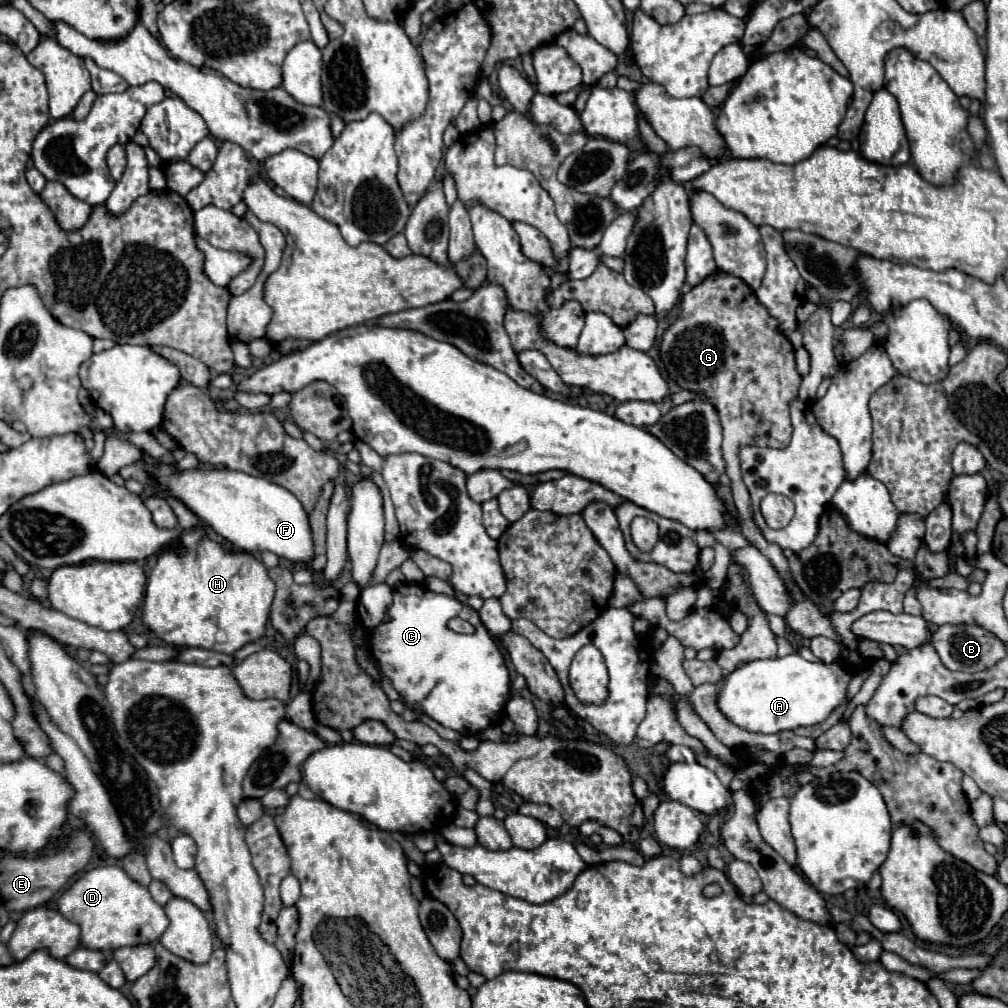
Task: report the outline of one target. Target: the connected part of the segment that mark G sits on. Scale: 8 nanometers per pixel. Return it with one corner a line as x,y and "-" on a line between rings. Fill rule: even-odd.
718,270
682,296
676,322
662,334
660,358
670,380
710,402
720,416
724,436
722,456
726,462
726,474
730,476
740,530
788,582
794,604
784,616
786,624
806,638
828,636
838,640
830,620
824,618
820,610
816,610
816,606
802,594
802,590
792,584
788,558
782,554
782,548
768,542
762,530
756,526
752,500
740,472
738,454
742,446
786,448
792,436
788,406
798,396
802,376
796,370
794,348
788,336
780,330
778,320
770,316
770,312
756,298
754,290
742,278

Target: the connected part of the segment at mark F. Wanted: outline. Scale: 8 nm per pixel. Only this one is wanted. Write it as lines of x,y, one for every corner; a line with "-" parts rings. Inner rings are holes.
160,466
154,470
154,476
160,482
160,496
176,496
182,500
204,524
208,524
238,550
268,550
290,562
306,564
316,556
308,514
304,512
300,500
286,488
268,482
266,478
256,478
226,468
176,472
174,466

